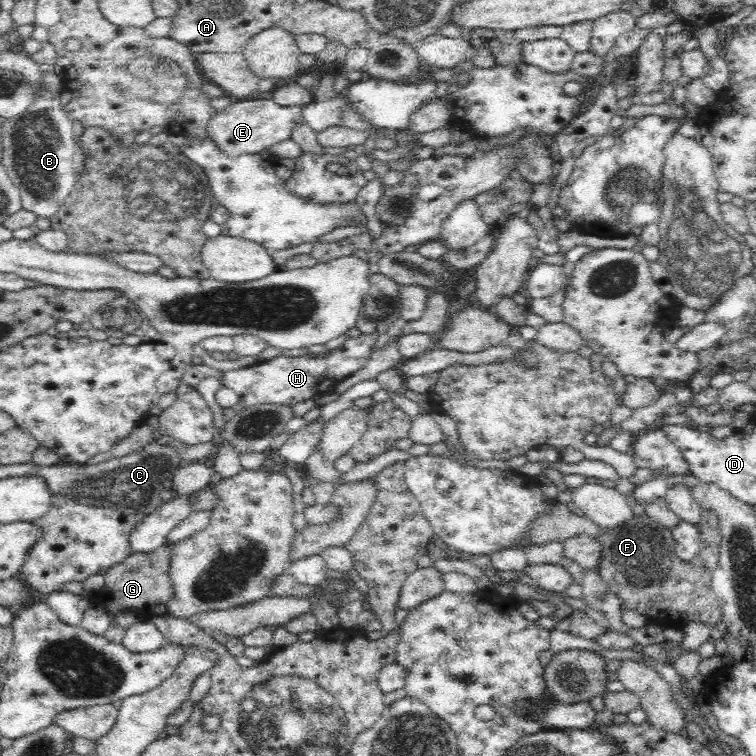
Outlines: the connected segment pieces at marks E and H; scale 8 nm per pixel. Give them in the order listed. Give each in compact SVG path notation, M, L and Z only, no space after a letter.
M244 98L233 100L233 103L212 116L207 129L208 137L216 147L220 147L228 155L258 154L266 151L273 144L288 140L292 130L305 124L303 116L306 104L300 106L279 106L272 99Z
M363 334L355 339L346 339L339 348L314 358L281 355L271 361L258 362L247 369L224 372L221 384L238 395L242 408L264 403L294 407L298 402L333 391L341 380L360 370L368 362L372 354L370 348L377 338L376 334Z

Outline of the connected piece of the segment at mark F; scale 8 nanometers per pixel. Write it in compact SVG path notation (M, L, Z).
M555 501L548 512L540 514L540 518L532 520L528 530L516 540L515 547L525 549L530 546L540 546L550 542L564 543L568 538L586 534L594 538L601 546L600 558L597 564L602 583L608 587L610 594L615 594L622 603L622 610L634 610L648 619L648 623L659 624L660 628L677 628L683 630L688 622L700 622L714 625L720 618L720 608L717 605L717 595L713 593L712 572L719 562L720 542L722 534L720 518L714 510L703 510L700 522L697 524L701 540L700 550L692 561L684 561L678 557L673 548L673 535L670 529L666 529L654 518L647 516L632 516L628 522L620 524L616 528L600 528L590 518L583 517L573 507L562 502Z

